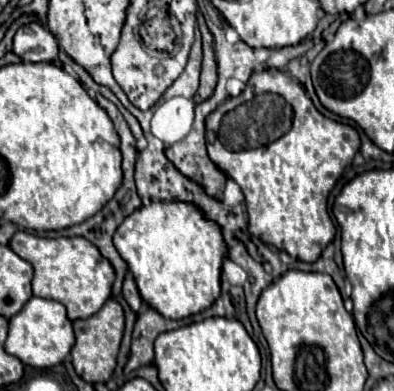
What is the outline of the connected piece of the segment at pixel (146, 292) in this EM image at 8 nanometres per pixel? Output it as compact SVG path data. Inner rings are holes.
M151 202L123 220L113 244L127 262L143 302L161 316L181 320L209 308L221 292L221 262L227 254L221 230L193 204Z

